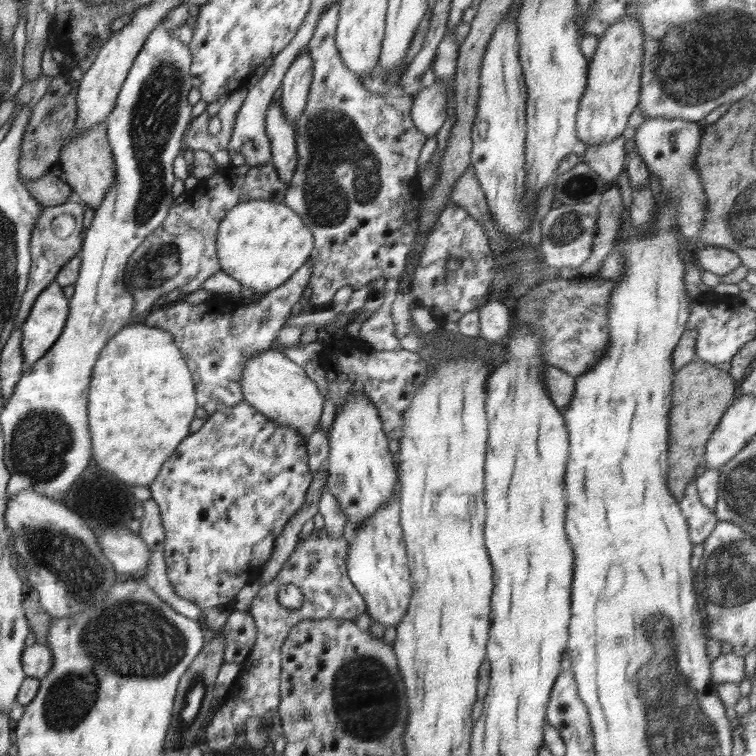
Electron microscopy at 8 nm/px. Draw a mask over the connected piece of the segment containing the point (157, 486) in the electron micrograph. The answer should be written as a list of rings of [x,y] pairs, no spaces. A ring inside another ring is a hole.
[[[240,401],[231,408],[220,408],[214,415],[206,418],[206,423],[196,432],[189,434],[176,450],[168,456],[168,460],[162,464],[156,479],[150,483],[149,489],[152,500],[158,505],[164,526],[164,550],[165,563],[167,566],[168,580],[174,588],[174,592],[186,600],[190,600],[201,608],[216,608],[222,604],[228,604],[235,600],[238,592],[261,576],[263,567],[271,558],[277,536],[280,536],[286,523],[296,514],[304,504],[306,493],[314,476],[308,466],[307,440],[304,435],[290,427],[278,426],[276,422],[269,420],[264,414],[257,412],[246,401]]]

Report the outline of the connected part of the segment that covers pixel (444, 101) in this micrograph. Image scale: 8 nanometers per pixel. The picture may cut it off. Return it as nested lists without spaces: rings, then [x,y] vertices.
[[[435,82],[421,89],[413,97],[411,117],[414,126],[425,136],[435,137],[446,122],[448,114],[448,87]]]

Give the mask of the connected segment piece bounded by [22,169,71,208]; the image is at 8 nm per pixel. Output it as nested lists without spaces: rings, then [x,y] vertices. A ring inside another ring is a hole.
[[[57,169],[36,180],[22,179],[22,184],[32,193],[32,197],[36,197],[45,207],[53,208],[67,203],[70,198],[71,186],[60,178]]]

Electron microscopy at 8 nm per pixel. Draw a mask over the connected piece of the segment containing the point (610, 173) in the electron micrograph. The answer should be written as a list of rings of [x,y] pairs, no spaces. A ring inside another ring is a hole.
[[[620,135],[606,143],[590,145],[584,151],[582,161],[589,166],[590,170],[600,175],[604,182],[611,185],[617,184],[617,180],[623,172],[624,157],[628,152],[624,142],[626,140]]]

